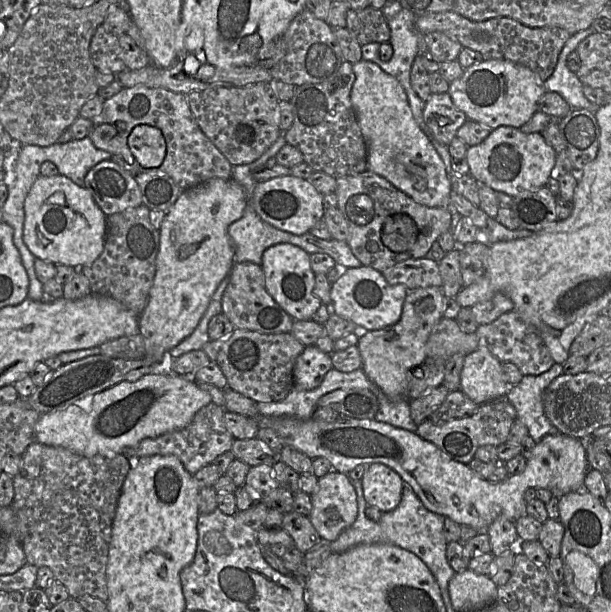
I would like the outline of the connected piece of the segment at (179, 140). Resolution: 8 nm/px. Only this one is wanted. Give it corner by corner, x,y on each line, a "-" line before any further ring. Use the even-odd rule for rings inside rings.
143,85
133,87
123,87
117,94
105,99
101,112
91,119
92,127
89,133
94,145
105,150
112,155
121,155
129,165
138,170
150,173
165,173
181,188
188,189
211,179
231,179
233,166
225,156
217,149
210,139
202,132
198,126
188,104
187,96
165,88
150,88
-
141,124
154,126
161,130
166,141
166,155
159,167
143,168
131,153
127,139
131,130

